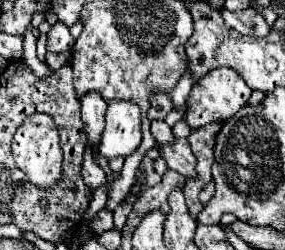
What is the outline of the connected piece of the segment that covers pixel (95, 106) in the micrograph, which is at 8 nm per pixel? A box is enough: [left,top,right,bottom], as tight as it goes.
[81,91,105,147]

